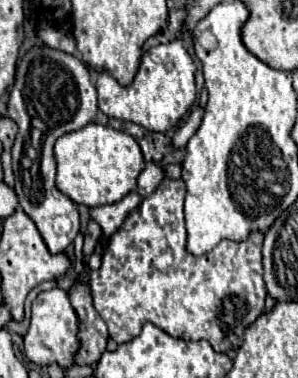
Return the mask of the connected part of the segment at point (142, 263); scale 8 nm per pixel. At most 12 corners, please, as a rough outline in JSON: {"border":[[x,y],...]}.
{"border":[[183,180],[129,212],[87,282],[117,344],[145,322],[235,350],[263,234],[187,250]]}

